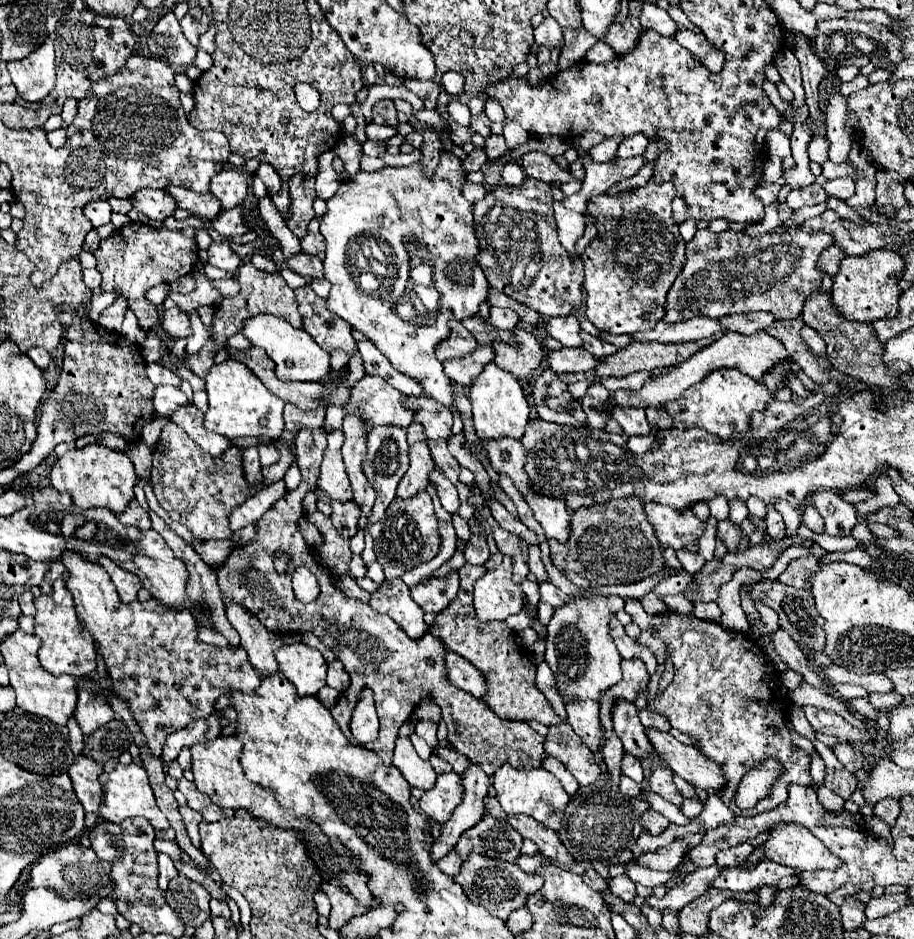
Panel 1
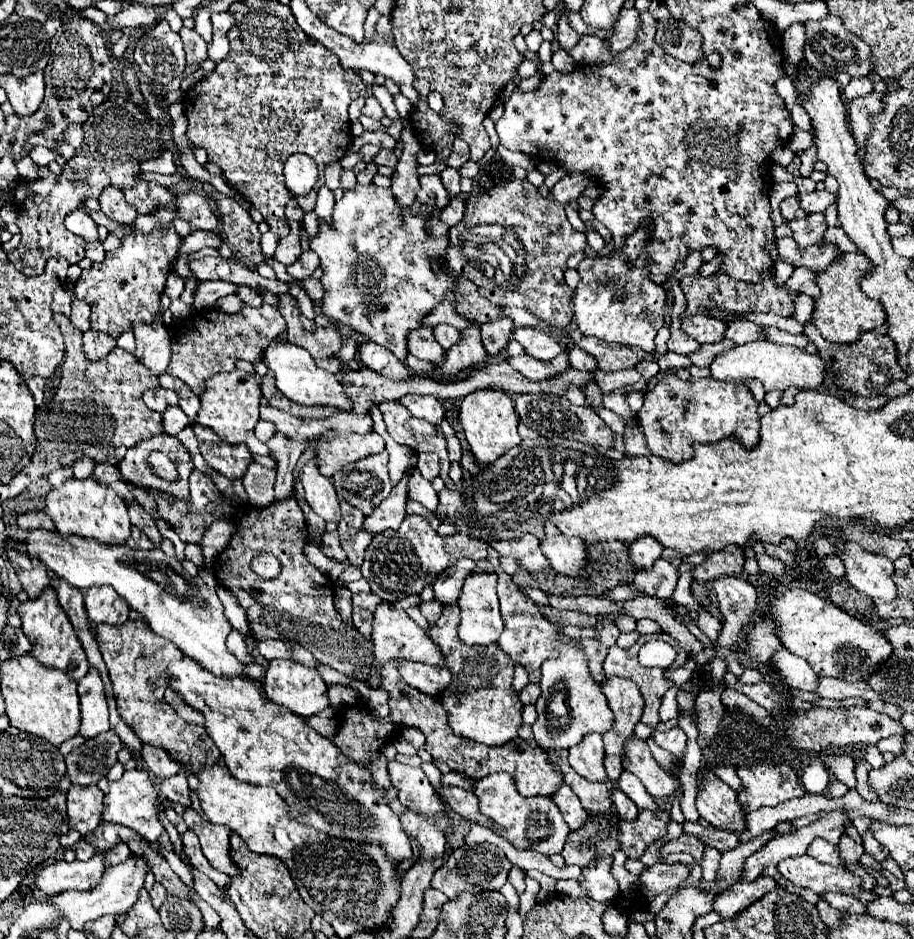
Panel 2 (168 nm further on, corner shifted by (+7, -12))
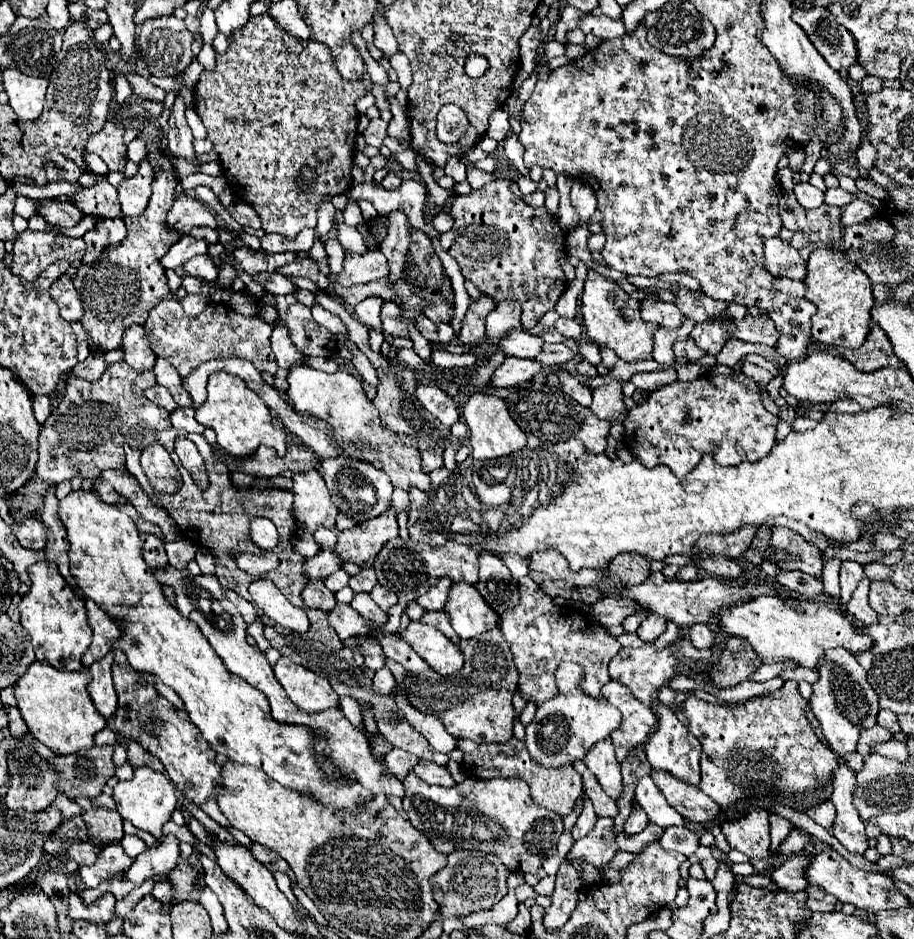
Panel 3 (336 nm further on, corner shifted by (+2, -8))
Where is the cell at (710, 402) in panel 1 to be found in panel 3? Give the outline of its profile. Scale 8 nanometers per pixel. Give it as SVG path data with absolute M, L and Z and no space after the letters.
M740 373L740 375L714 375L714 377L702 375L702 377L694 379L692 383L684 383L684 381L676 379L676 381L668 383L668 385L664 385L664 387L652 391L652 393L648 395L648 399L646 399L642 405L636 405L634 409L630 409L630 411L628 411L628 419L624 421L624 429L626 429L626 433L624 433L624 443L626 443L626 447L630 447L630 451L632 451L646 467L668 465L678 477L682 477L682 475L688 473L688 469L692 469L692 467L698 465L698 461L702 459L704 453L712 453L714 459L716 459L720 465L740 465L742 461L760 461L760 459L766 457L766 455L770 453L770 449L774 447L774 441L776 441L776 423L778 423L778 417L764 409L764 405L762 405L762 401L760 401L758 385L754 383L752 377L746 377L746 375L742 375L742 373Z

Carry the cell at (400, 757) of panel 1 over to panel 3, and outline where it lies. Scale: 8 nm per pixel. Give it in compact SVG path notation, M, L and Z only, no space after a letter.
M408 771L404 777L404 811L440 853L448 855L456 849L496 853L514 873L536 873L542 861L556 853L556 843L564 831L564 819L546 807L538 807L530 799L528 783L518 777L470 777L448 789L428 785L414 771Z

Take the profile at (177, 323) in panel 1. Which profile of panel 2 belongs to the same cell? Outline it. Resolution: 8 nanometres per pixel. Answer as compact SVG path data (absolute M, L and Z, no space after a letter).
M161 321L153 323L133 323L135 335L135 357L151 369L155 375L167 371L171 355L171 333Z

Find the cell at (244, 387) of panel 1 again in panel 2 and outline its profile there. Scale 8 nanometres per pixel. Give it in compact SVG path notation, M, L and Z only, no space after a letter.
M237 369L231 373L217 373L207 379L205 391L199 399L201 399L201 409L197 413L195 423L213 429L221 437L221 441L229 445L243 443L255 455L269 455L269 447L261 443L253 433L253 427L259 421L259 399L261 399L261 389L253 375Z

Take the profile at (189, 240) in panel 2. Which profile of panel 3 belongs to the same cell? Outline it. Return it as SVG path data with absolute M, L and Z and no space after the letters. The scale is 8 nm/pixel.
M184 235L178 243L170 247L170 251L160 259L160 263L166 269L176 269L182 267L184 261L188 261L194 255L206 255L210 243L206 239L194 239L192 235Z

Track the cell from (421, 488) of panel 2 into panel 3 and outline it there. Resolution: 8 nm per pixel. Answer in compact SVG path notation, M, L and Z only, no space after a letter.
M294 365L288 369L288 397L290 403L304 415L316 415L334 427L334 437L348 449L348 455L354 459L366 459L378 469L386 471L392 483L404 491L418 487L420 491L430 489L430 477L422 471L420 451L400 443L394 433L380 425L378 411L372 401L366 399L360 379L338 369L336 373L324 373L308 365Z

